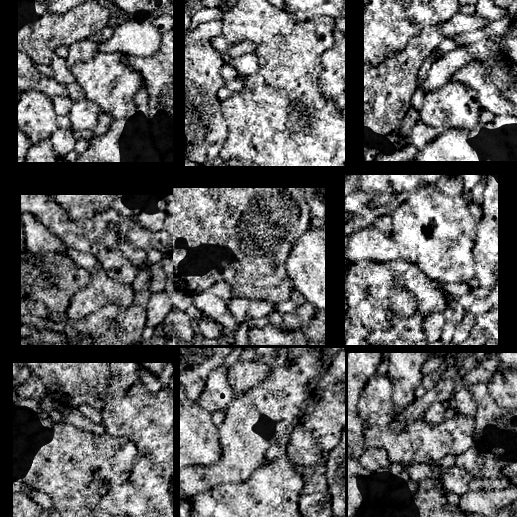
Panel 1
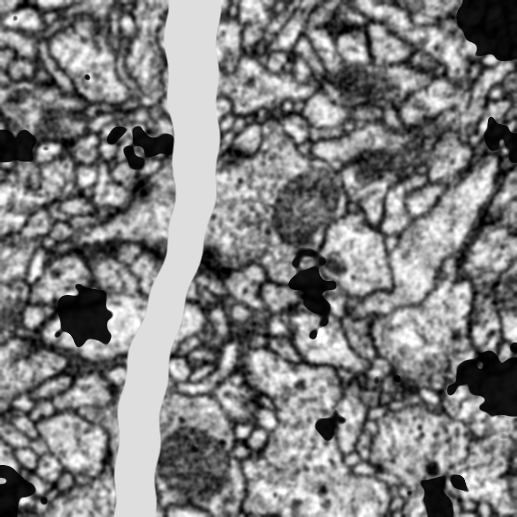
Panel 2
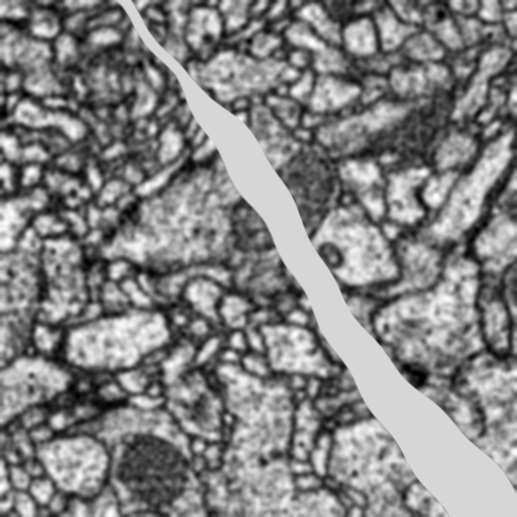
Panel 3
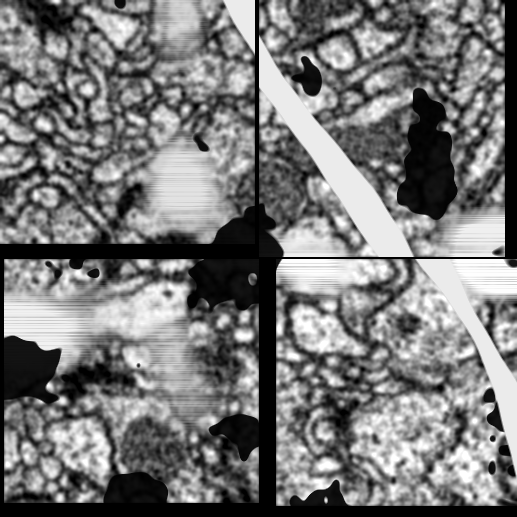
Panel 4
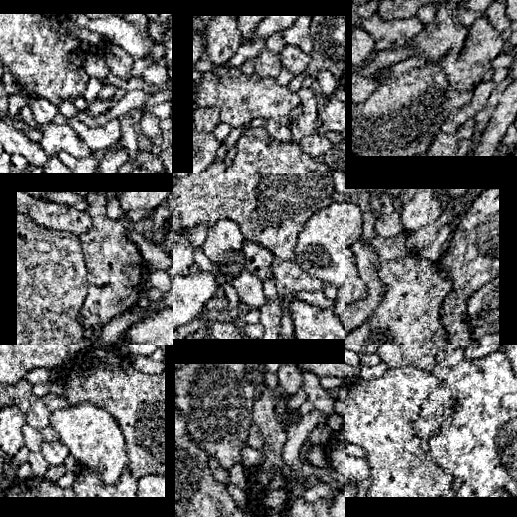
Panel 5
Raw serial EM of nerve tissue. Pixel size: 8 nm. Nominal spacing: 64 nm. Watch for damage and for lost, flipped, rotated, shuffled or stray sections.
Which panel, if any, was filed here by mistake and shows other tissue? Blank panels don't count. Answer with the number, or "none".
none

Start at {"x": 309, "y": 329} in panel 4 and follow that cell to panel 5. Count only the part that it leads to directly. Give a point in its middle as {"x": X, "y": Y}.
{"x": 321, "y": 330}

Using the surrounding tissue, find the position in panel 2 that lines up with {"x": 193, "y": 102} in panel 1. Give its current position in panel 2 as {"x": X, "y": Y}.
{"x": 205, "y": 456}

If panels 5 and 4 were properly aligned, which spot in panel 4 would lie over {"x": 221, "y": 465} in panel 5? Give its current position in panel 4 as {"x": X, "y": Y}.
{"x": 200, "y": 444}

